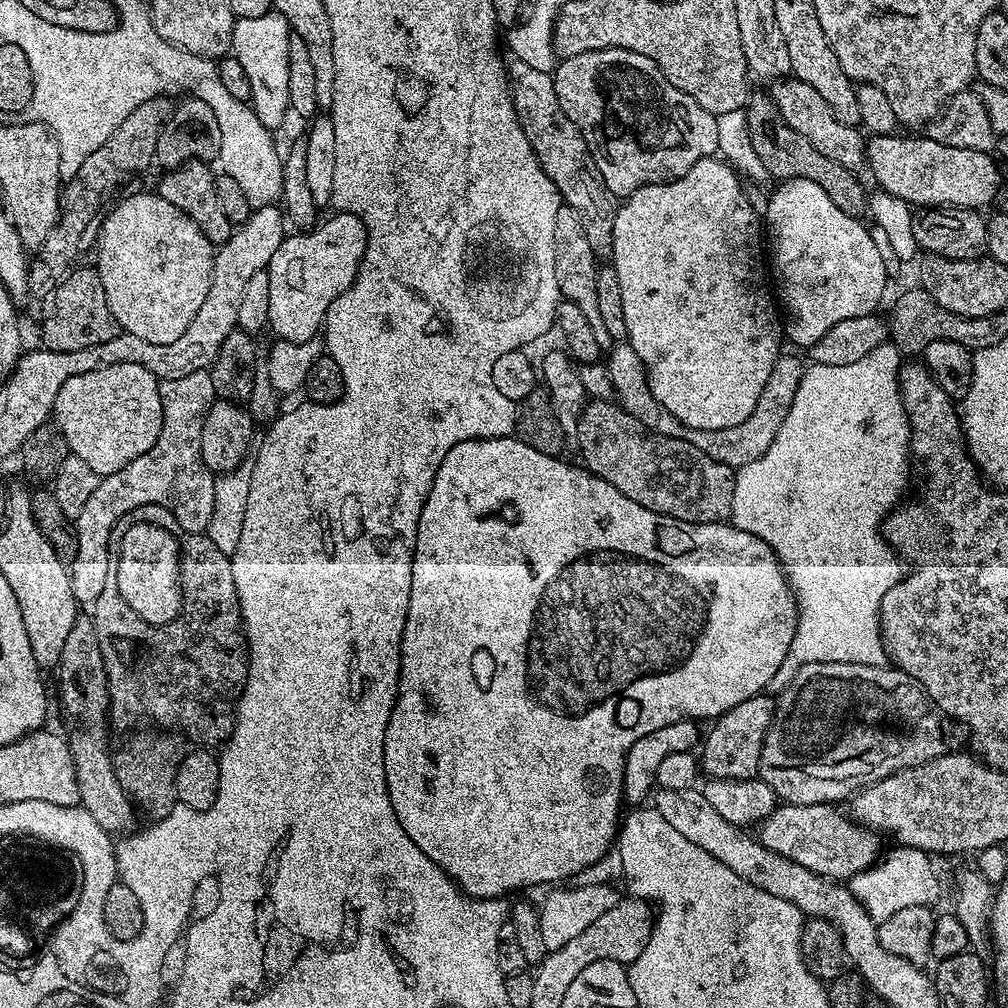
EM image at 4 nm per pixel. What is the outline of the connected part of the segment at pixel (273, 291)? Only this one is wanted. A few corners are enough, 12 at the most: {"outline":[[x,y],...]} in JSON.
{"outline":[[336,212],[285,235],[266,269],[268,328],[317,337],[354,282],[363,222]]}

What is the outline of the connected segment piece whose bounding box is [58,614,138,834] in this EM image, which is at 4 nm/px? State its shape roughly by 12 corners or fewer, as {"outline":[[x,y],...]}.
{"outline":[[91,615],[58,665],[79,807],[128,834],[138,809],[108,752],[108,679]]}

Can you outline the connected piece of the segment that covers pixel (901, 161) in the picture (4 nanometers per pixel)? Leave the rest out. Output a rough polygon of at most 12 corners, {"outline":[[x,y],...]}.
{"outline":[[872,136],[866,168],[920,210],[984,207],[992,152],[943,139]]}

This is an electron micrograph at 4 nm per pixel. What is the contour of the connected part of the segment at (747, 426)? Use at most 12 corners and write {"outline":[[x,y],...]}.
{"outline":[[613,343],[615,403],[733,470],[762,458],[806,367],[781,354],[750,418],[726,430],[678,422],[648,388],[644,363]]}

